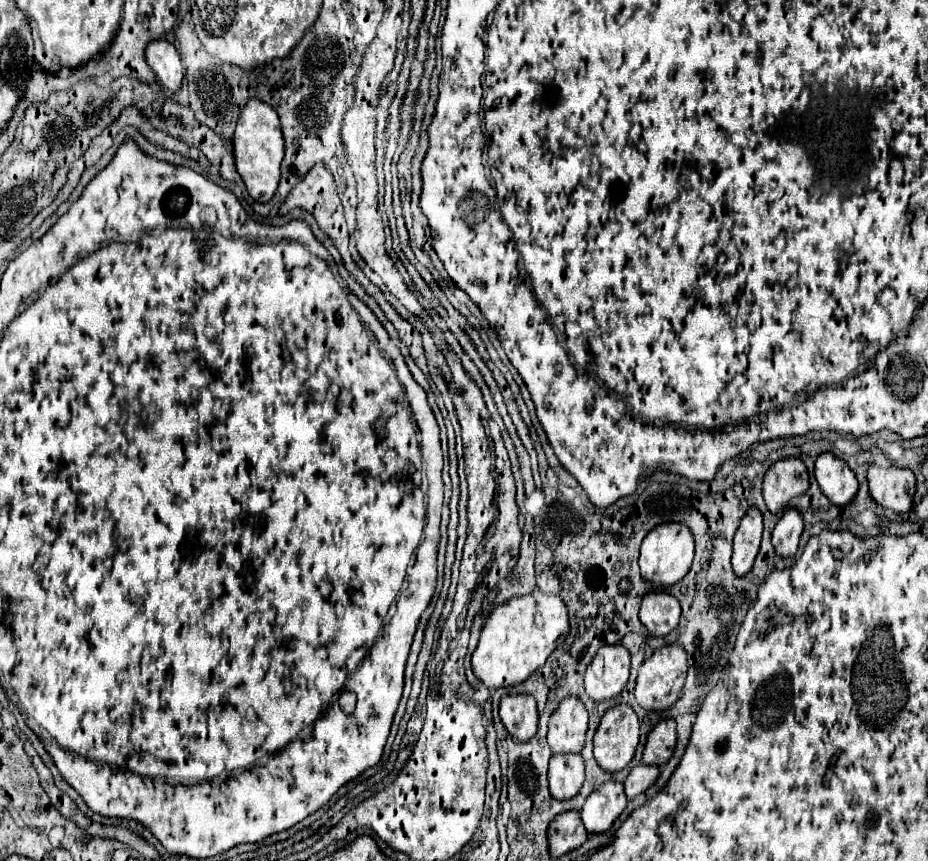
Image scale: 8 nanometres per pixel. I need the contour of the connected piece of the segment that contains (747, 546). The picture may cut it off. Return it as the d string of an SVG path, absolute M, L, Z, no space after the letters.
M750 509L736 535L734 535L734 553L732 553L732 571L736 577L746 577L754 565L754 559L760 549L762 537L762 515L758 509Z

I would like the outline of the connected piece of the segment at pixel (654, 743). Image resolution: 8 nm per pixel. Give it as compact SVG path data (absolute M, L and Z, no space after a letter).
M672 719L660 721L646 739L644 745L644 763L664 765L672 757L676 745L676 723Z

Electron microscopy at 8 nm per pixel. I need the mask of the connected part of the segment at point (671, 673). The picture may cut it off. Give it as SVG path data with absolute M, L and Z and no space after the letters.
M674 643L674 645L668 645L668 647L654 651L652 657L646 659L638 671L638 679L636 679L638 705L646 711L664 711L664 709L672 707L682 693L684 679L686 679L686 653L682 647L678 647Z

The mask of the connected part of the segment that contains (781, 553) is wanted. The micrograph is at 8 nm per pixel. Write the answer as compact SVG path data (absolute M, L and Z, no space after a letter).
M788 509L782 519L776 523L774 531L772 531L772 545L778 557L782 559L790 559L796 549L798 549L798 541L802 535L802 517L796 509Z

